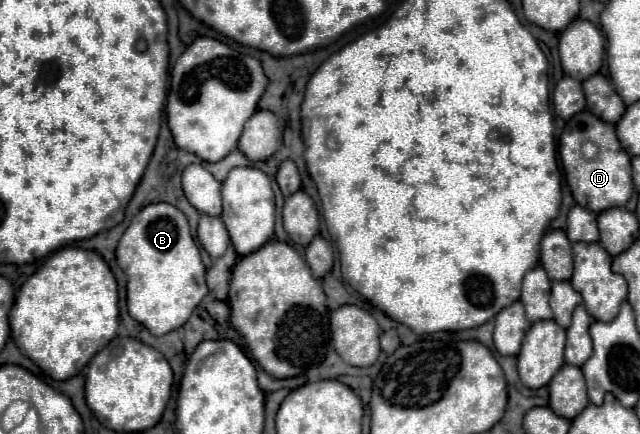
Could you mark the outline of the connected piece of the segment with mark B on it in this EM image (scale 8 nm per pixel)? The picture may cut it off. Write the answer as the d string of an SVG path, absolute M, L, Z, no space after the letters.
M168 202L148 204L132 218L130 226L124 230L124 234L116 246L116 262L128 276L126 304L128 304L130 316L134 320L138 320L140 324L144 324L154 336L162 336L162 334L168 334L168 332L180 328L208 292L206 268L202 264L200 250L190 234L188 220L186 220L184 212L180 212L176 206L172 206Z

